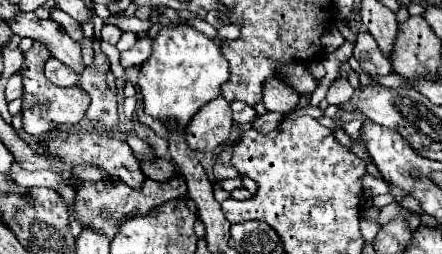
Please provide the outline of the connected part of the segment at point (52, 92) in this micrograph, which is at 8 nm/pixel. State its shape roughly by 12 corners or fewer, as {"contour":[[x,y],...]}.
{"contour":[[50,51],[24,53],[24,131],[76,127],[90,105],[78,87],[46,79]]}

